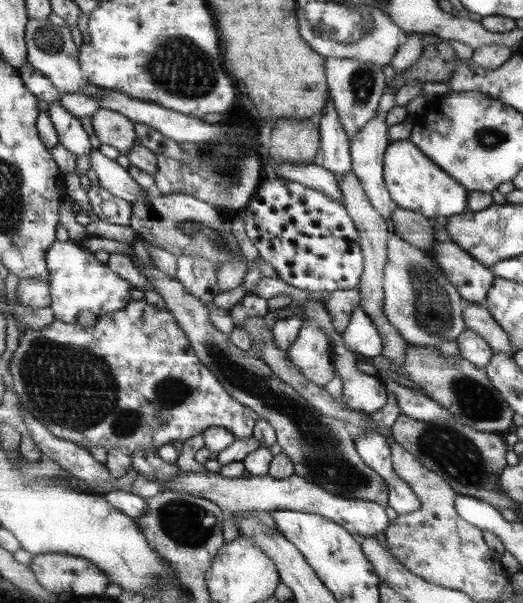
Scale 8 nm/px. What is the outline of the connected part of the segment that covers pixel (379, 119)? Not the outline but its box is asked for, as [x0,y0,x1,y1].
[350,87,398,222]

